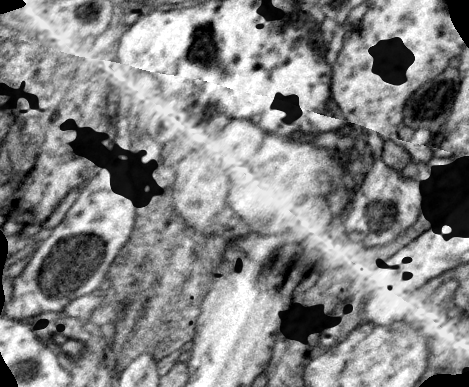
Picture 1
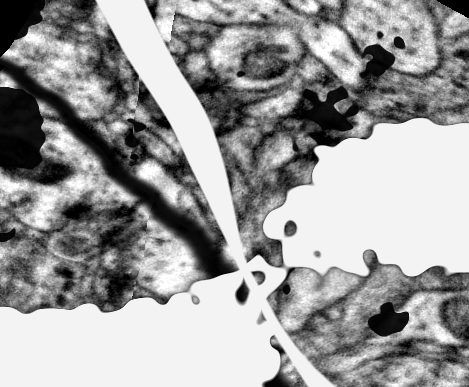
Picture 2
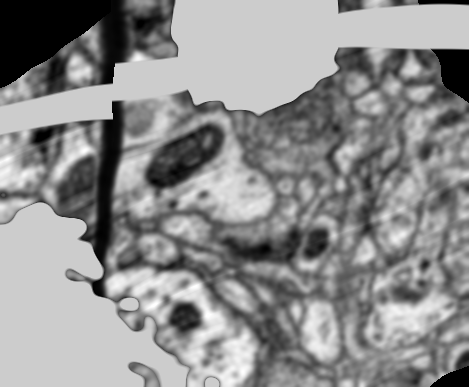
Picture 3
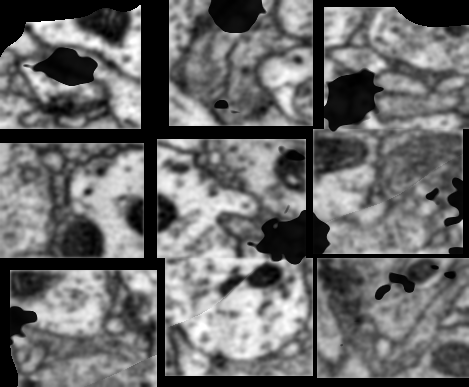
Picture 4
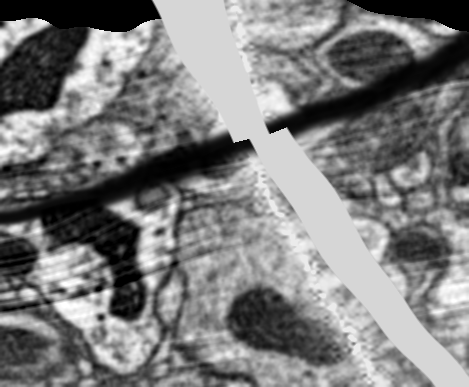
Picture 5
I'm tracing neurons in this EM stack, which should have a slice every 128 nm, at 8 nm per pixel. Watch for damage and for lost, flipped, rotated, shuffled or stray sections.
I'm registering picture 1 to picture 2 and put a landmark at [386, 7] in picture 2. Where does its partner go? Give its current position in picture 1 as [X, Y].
[376, 386]

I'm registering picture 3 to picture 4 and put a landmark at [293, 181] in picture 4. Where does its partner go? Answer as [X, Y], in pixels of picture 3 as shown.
[170, 186]

